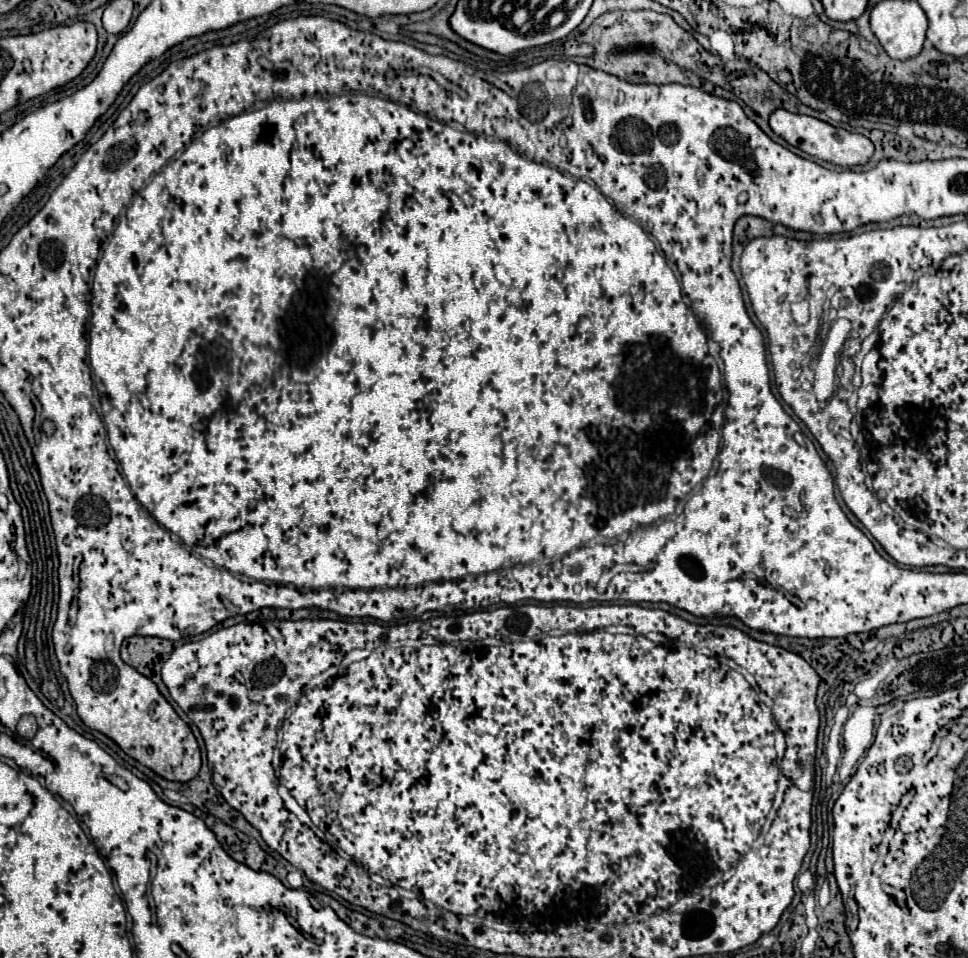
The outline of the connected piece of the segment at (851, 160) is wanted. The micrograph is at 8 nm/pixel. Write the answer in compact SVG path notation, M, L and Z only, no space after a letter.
M779 108L771 114L769 122L771 122L773 132L779 134L791 146L797 146L803 152L807 152L809 156L815 156L819 160L825 160L825 162L831 162L831 164L837 164L837 166L845 166L845 168L863 166L871 160L871 156L875 152L875 146L867 136L847 132L843 128L835 128L835 126L823 122L823 120L813 118L813 116L801 116L801 114L793 114L793 112L787 112L787 110Z

